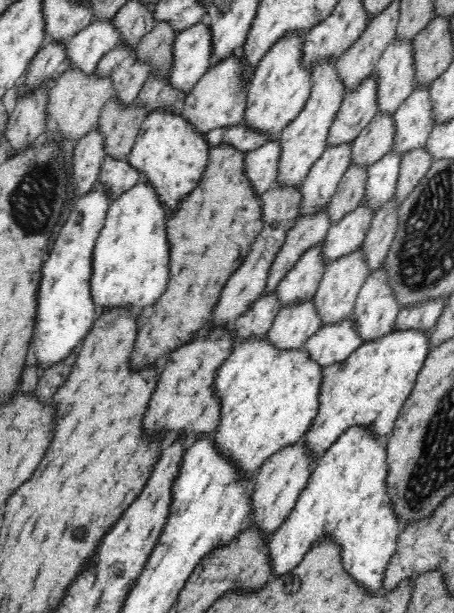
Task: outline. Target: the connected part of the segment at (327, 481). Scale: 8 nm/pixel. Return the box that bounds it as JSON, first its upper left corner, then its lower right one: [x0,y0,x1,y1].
[267,427,402,594]

